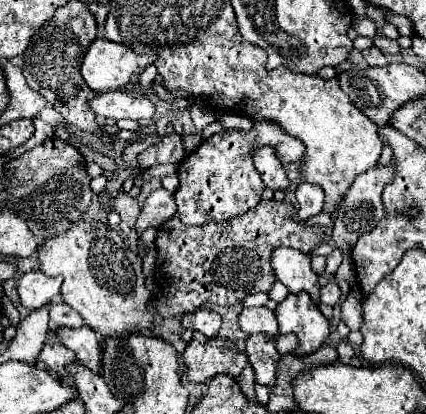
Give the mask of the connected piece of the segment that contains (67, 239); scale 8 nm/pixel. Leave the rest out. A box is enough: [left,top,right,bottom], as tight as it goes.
[39,221,153,341]

